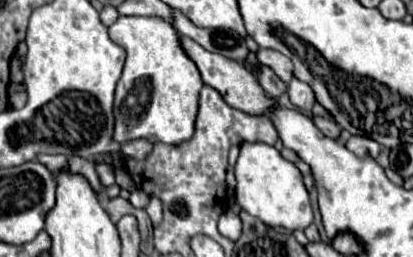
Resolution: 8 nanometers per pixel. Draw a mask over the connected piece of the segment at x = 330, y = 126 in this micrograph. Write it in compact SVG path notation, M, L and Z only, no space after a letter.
M313 117L313 123L317 129L321 129L327 137L331 139L337 139L339 137L339 125L333 121L333 119L325 119L325 117Z

